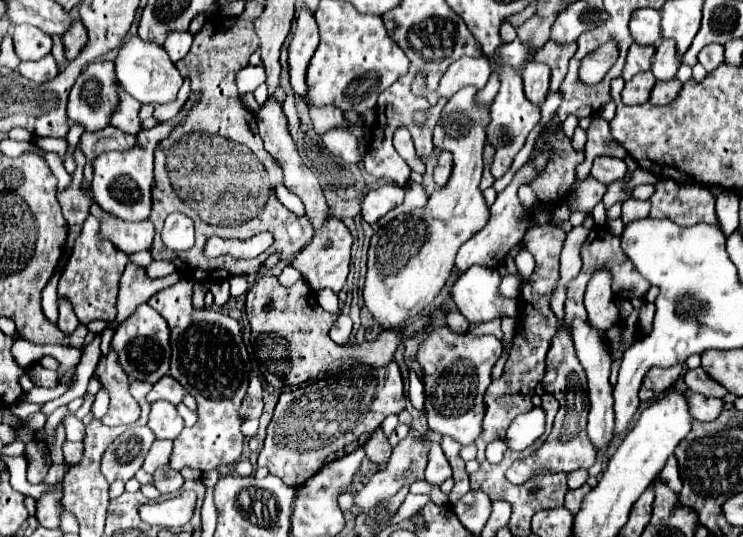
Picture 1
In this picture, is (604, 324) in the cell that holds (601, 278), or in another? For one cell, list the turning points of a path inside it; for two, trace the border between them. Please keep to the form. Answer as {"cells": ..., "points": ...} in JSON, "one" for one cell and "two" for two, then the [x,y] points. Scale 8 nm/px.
{"cells":"one","points":[[603,301]]}

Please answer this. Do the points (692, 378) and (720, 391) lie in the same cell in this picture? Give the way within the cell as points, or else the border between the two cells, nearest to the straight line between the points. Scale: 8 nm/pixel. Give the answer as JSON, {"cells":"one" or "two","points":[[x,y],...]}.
{"cells":"one","points":[[705,386]]}

